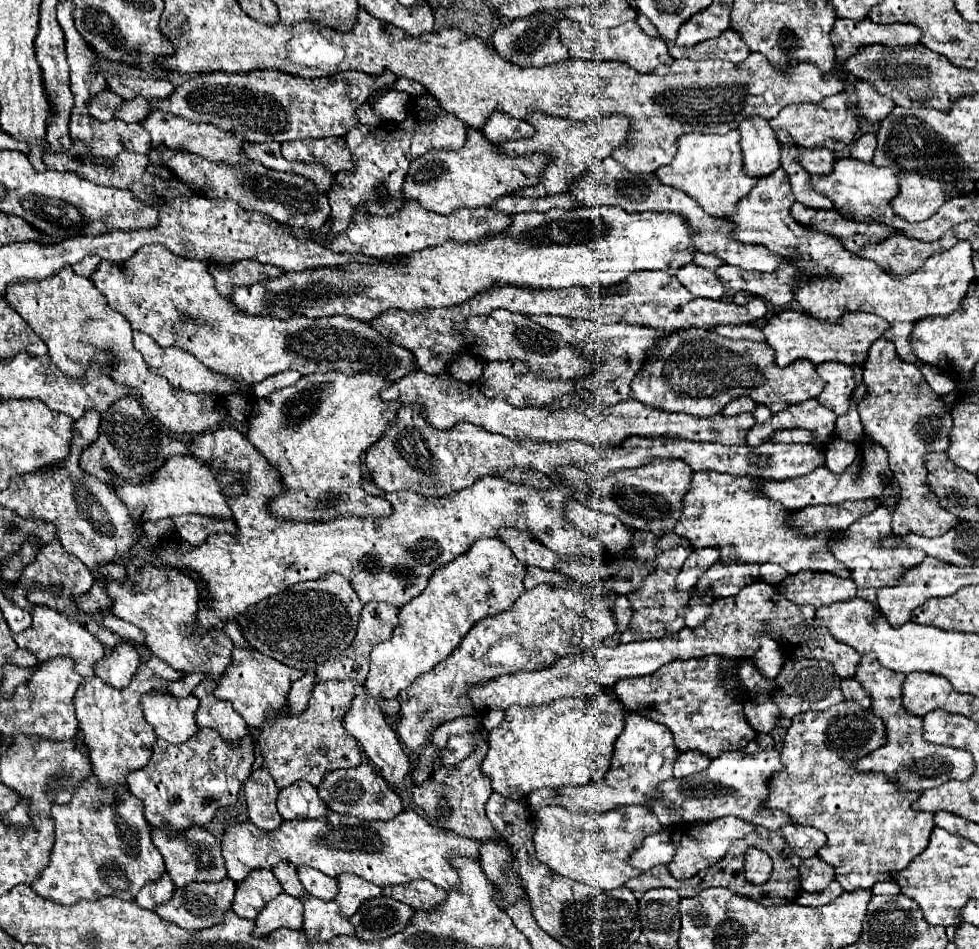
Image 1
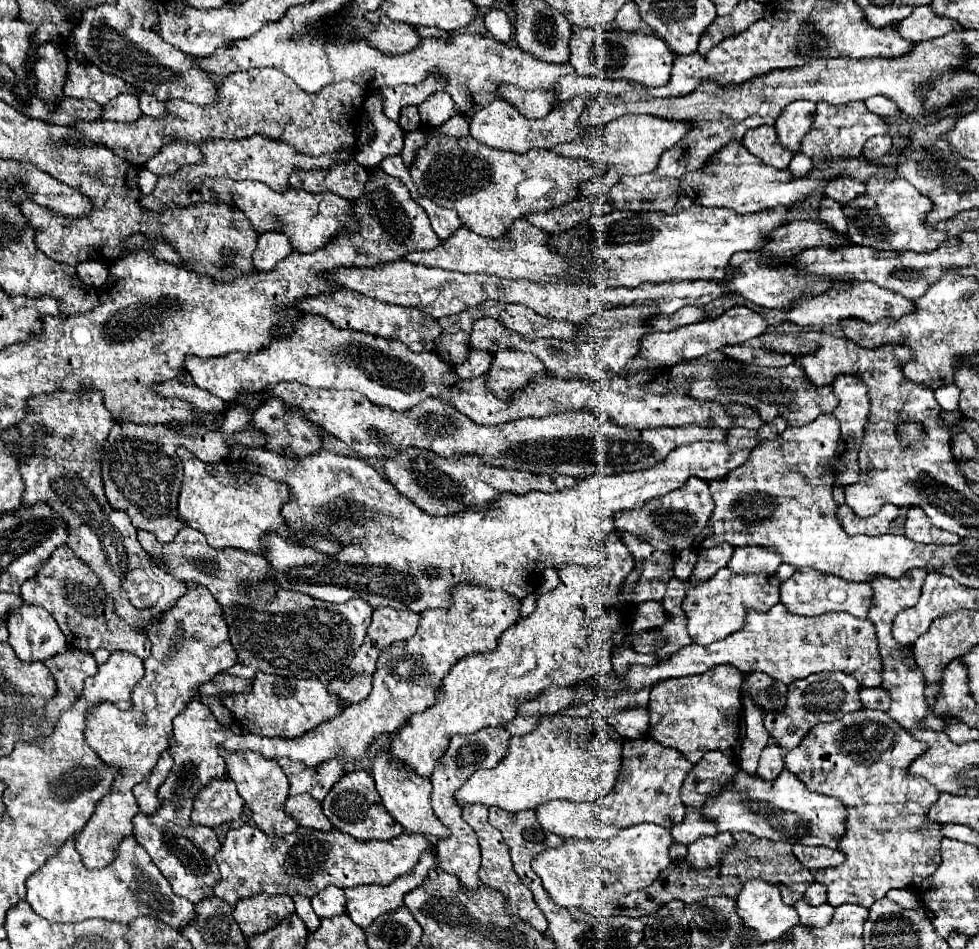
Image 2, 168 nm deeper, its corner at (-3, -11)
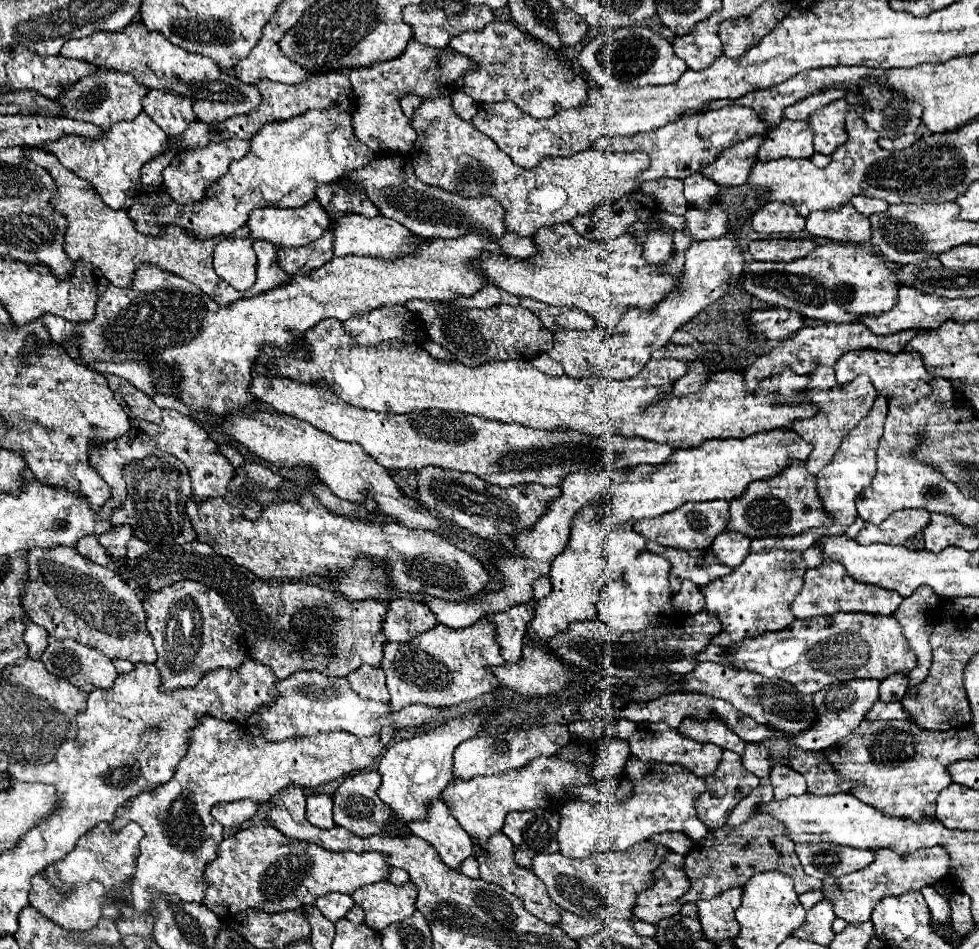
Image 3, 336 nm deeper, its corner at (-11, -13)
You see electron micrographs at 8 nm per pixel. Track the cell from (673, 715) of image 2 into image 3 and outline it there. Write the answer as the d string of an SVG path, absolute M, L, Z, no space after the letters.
M686 718L680 728L678 728L686 738L698 740L698 742L712 742L716 746L720 746L722 750L732 750L736 754L744 754L744 740L740 736L736 736L726 724L722 724L720 720L692 720Z

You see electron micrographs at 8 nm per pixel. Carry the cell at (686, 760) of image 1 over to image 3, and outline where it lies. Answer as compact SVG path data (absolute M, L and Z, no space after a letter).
M724 752L724 758L720 762L720 766L716 768L714 774L710 774L706 778L706 792L696 800L696 810L698 810L698 818L710 828L710 830L716 830L716 828L722 828L730 816L730 812L734 810L734 806L744 798L748 796L758 784L758 776L754 776L752 772L748 772L744 766L742 766L742 756L736 754L736 752Z

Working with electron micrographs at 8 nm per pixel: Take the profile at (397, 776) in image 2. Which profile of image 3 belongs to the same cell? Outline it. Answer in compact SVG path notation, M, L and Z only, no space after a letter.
M434 800L430 804L428 820L412 822L410 832L426 840L438 852L440 860L452 870L460 870L460 864L474 854L474 842L468 832L460 830L456 818L452 818L448 806L444 802Z

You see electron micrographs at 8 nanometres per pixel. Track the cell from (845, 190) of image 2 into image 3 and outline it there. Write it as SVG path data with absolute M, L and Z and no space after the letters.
M854 196L850 202L860 214L864 214L866 218L872 214L878 214L882 210L888 210L888 202L880 202L876 198L868 198L868 196Z

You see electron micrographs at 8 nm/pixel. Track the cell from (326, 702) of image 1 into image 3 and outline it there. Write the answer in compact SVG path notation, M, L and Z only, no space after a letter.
M366 664L354 674L348 674L346 678L358 696L368 700L382 700L382 702L390 700L390 694L386 690L386 676L382 668L372 668Z

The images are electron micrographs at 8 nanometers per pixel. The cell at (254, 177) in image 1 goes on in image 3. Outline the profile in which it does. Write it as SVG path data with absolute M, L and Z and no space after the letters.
M346 214L334 224L334 254L336 256L360 254L360 256L372 256L380 260L396 260L402 256L412 256L420 242L424 242L420 236L412 234L402 224L384 216L366 218L360 214Z

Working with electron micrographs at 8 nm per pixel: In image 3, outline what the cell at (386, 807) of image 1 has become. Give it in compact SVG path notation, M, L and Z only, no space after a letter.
M360 772L350 778L346 778L338 790L334 792L334 822L336 826L342 826L350 830L352 834L366 838L374 834L384 834L384 828L390 822L390 808L378 798L376 790L380 786L380 774L378 772Z

